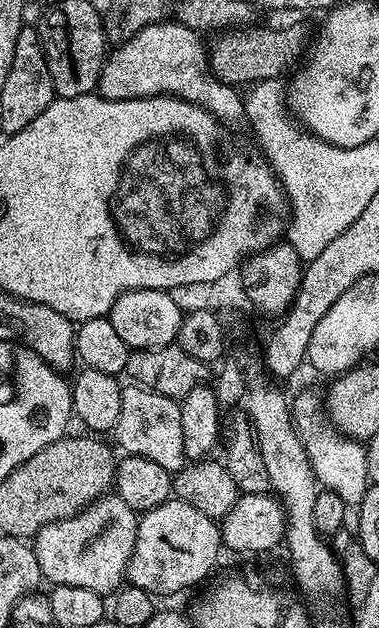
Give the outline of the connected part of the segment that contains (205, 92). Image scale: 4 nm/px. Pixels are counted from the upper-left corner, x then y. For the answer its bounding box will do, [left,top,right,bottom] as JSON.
[99,21,245,125]

